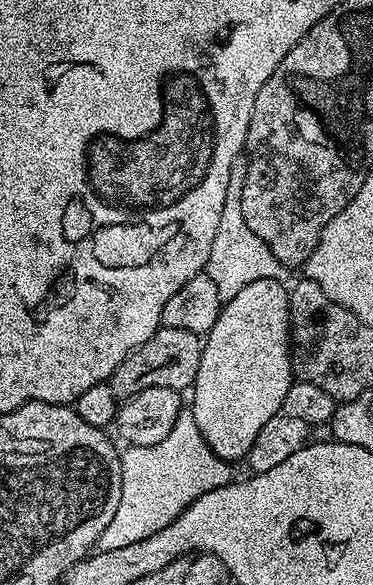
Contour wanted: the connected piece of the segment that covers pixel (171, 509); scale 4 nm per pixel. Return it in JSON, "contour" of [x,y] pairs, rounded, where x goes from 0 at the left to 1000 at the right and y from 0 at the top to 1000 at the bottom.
{"contour":[[[493,701],[483,706],[483,720],[466,728],[466,735],[424,756],[424,762],[343,762],[322,773],[322,795],[327,797],[327,853],[316,856],[316,872],[306,887],[284,906],[263,920],[257,937],[324,937],[349,933],[359,926],[381,926],[402,920],[408,913],[424,913],[429,906],[456,899],[480,885],[534,848],[625,826],[627,812],[617,802],[614,788],[587,781],[563,766],[552,749],[534,738],[531,723],[512,703]]]}

